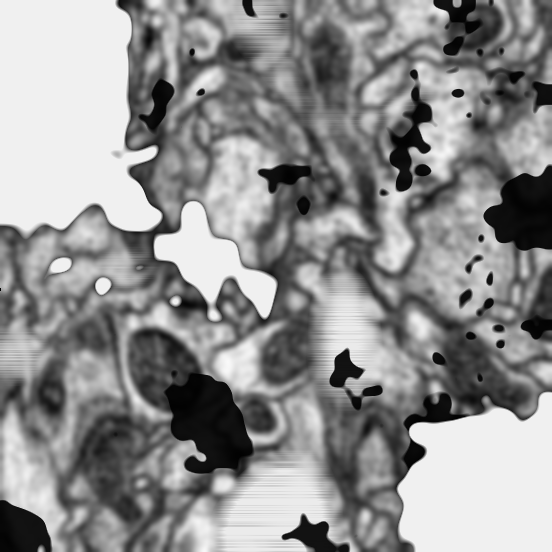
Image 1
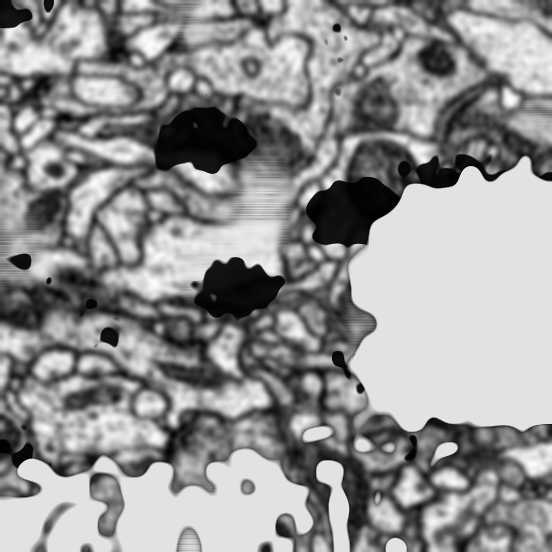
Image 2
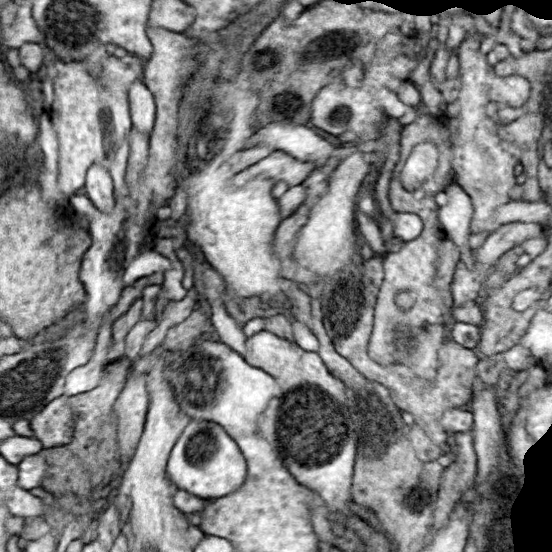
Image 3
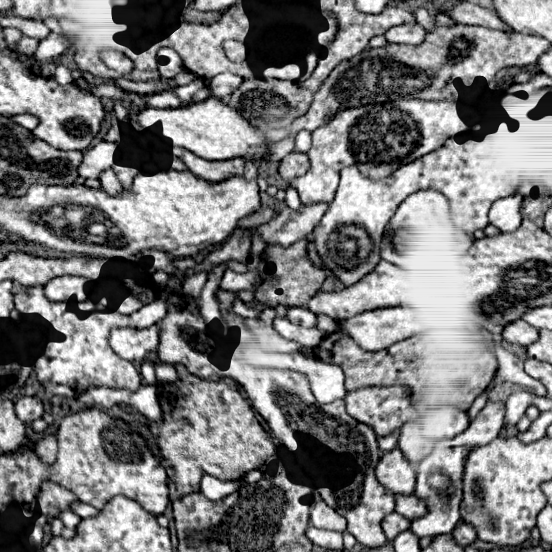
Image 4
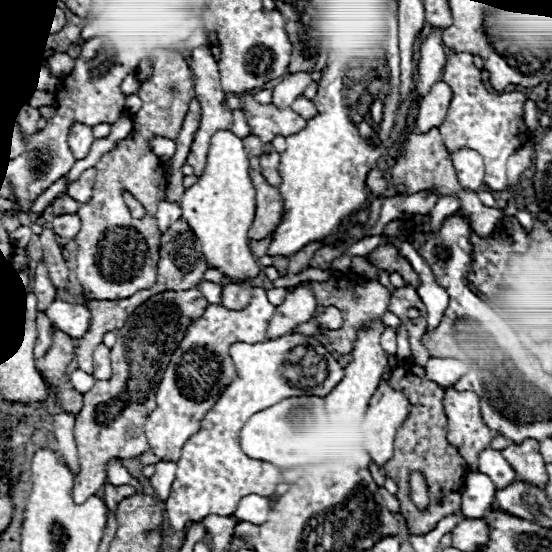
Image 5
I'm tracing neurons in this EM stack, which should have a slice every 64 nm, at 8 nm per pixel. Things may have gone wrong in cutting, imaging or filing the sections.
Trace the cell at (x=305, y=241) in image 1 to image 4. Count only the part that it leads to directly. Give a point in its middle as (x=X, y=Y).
(x=209, y=307)

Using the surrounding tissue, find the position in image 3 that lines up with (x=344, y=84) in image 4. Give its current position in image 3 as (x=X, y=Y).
(x=363, y=390)

